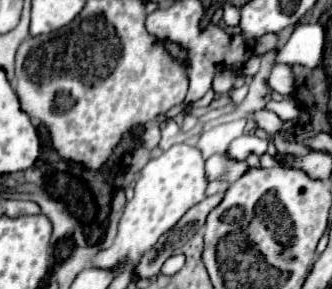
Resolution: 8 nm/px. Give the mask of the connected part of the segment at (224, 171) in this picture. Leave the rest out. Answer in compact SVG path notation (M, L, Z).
M215 154L205 162L205 174L207 180L225 180L225 182L235 182L243 172L247 172L249 164L247 162L233 162L225 154Z

